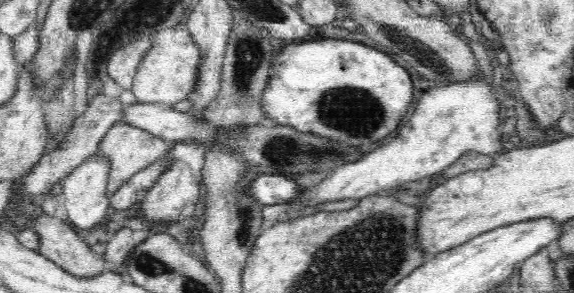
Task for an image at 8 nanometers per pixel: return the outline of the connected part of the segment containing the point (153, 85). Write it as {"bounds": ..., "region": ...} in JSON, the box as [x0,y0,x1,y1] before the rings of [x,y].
{"bounds":[132,25,201,107],"region":[[[176,25],[174,29],[168,27],[151,37],[152,45],[142,58],[135,73],[132,93],[138,97],[140,103],[164,103],[171,107],[175,103],[187,99],[190,91],[195,88],[201,51],[191,38],[191,33],[185,26]]]}

